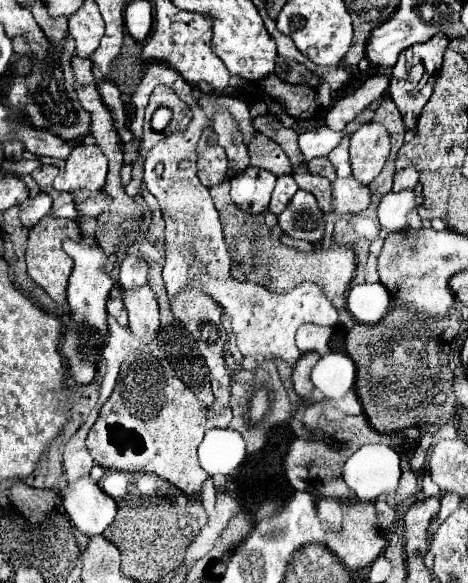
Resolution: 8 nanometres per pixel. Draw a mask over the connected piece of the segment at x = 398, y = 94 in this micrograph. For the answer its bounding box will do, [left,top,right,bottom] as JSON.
[388,36,448,130]

